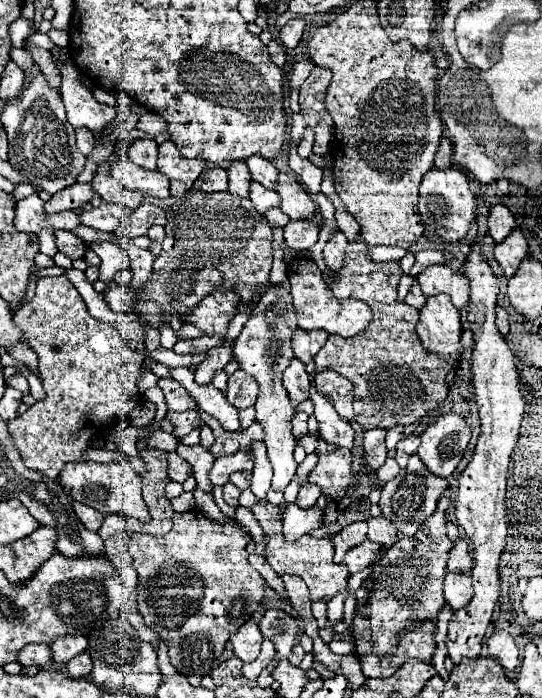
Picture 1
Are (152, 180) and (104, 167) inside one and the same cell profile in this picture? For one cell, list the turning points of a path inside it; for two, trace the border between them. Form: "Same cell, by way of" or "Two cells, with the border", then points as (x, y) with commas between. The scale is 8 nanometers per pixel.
Two cells, with the border (112, 160), (110, 173), (112, 173), (112, 175), (129, 191), (140, 192), (143, 196), (145, 196)

